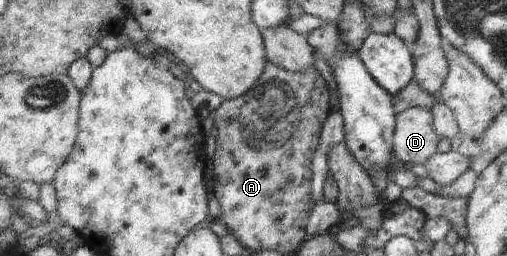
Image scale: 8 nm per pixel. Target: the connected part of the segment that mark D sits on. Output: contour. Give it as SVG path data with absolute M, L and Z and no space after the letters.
M421 107L404 110L396 116L392 149L399 166L425 165L437 153L439 138L433 122L431 111Z

